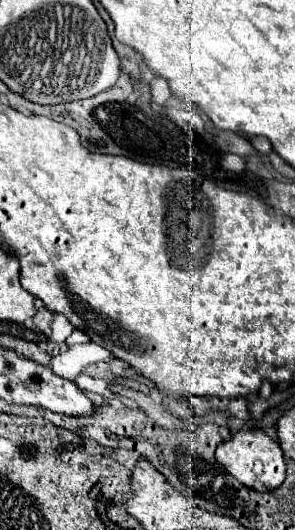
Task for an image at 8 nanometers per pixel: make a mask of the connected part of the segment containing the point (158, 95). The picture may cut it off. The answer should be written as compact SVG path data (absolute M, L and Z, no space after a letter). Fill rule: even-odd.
M159 76L153 78L149 88L151 88L151 100L157 104L165 104L167 98L171 96L171 90L169 90L169 84L165 78L159 78Z

